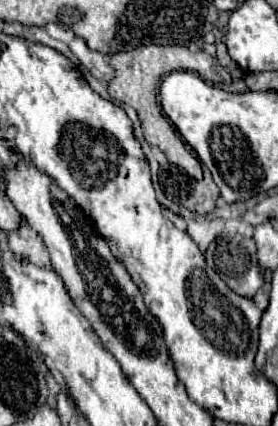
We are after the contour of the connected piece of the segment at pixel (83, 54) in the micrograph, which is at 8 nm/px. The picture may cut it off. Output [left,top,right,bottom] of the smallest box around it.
[70,37,114,81]

